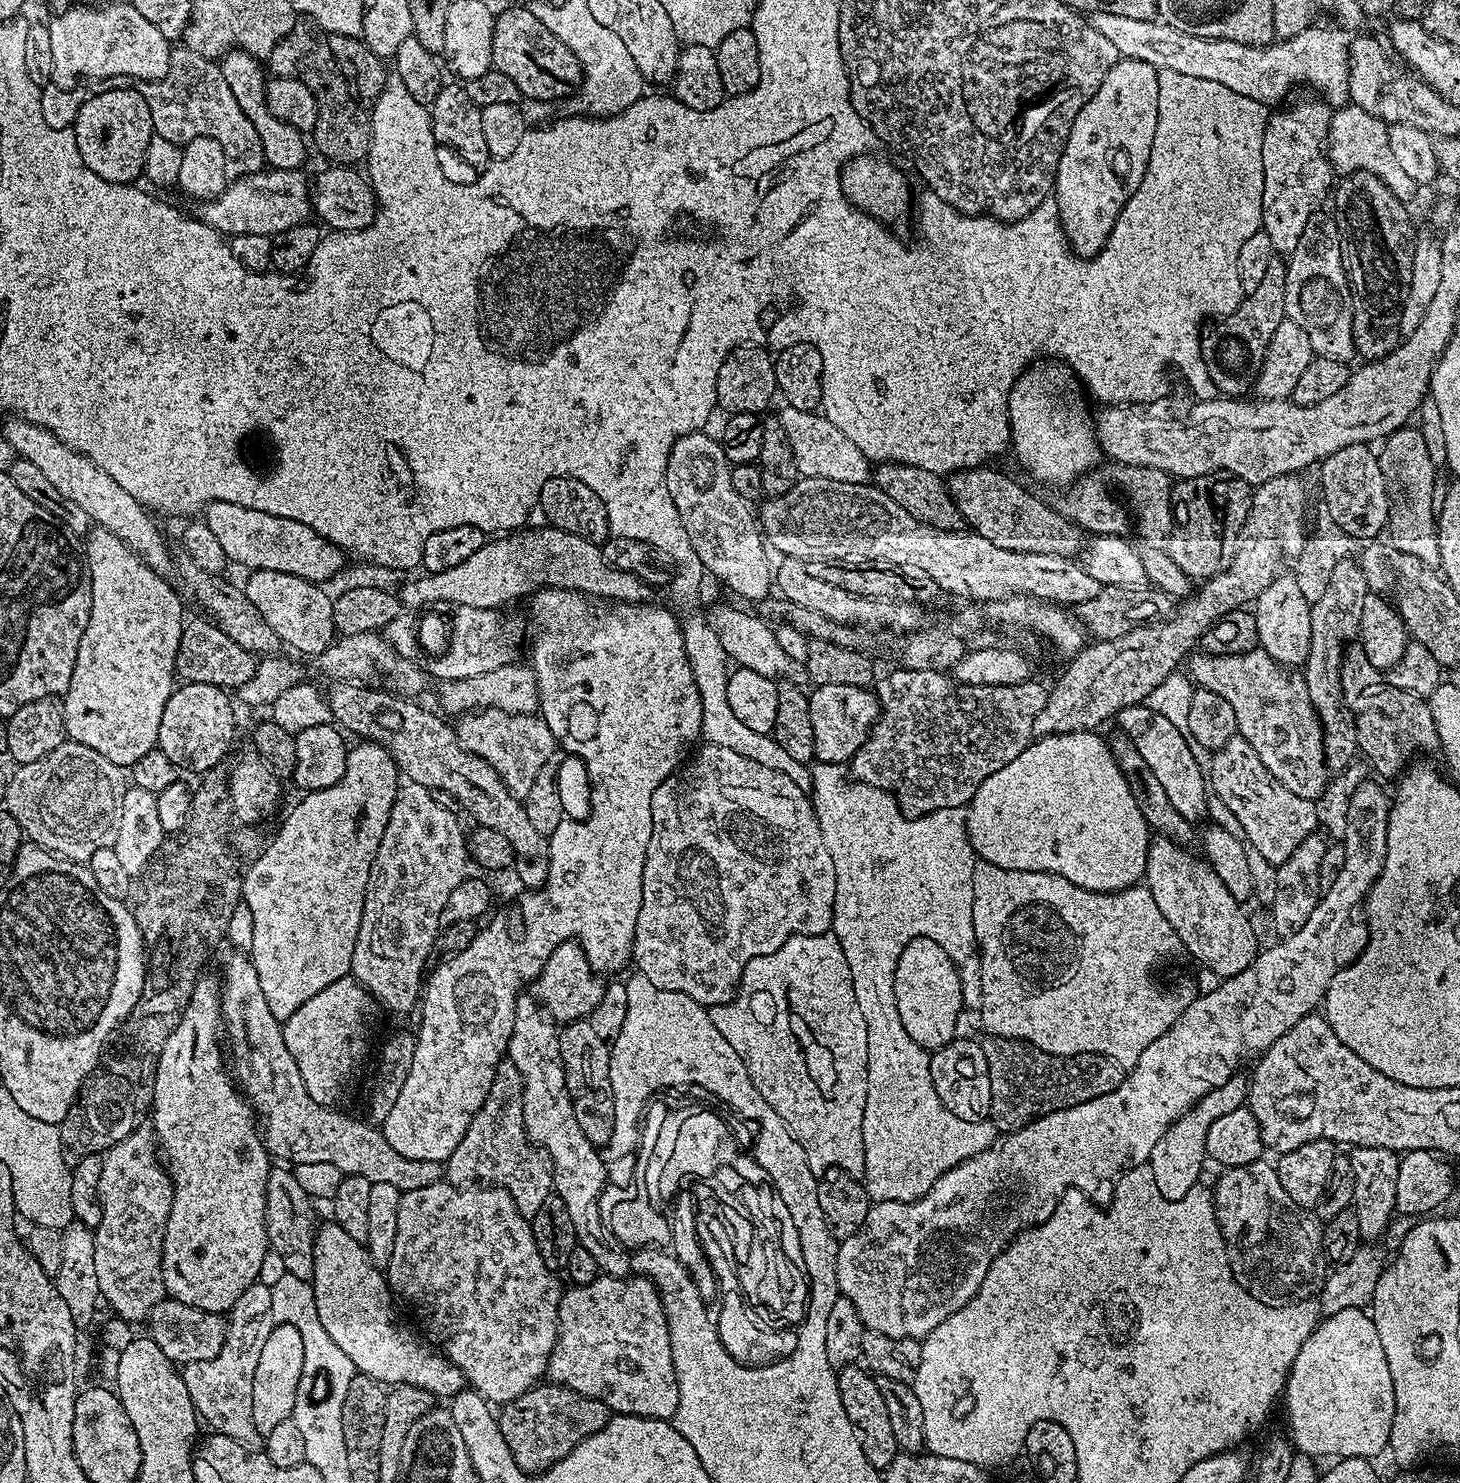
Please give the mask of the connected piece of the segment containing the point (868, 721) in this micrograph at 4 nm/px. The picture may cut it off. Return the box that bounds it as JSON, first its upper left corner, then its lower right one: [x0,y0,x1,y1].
[808,685,882,765]

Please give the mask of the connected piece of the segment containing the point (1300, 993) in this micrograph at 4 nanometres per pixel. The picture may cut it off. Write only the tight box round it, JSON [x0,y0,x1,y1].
[836,779,1390,1341]

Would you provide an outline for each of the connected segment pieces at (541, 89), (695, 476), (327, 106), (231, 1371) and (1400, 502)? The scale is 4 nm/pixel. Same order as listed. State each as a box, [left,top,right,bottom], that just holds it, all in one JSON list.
[[492,7,584,100],[666,430,774,600],[266,23,372,166],[182,1282,273,1450],[1378,426,1439,562]]

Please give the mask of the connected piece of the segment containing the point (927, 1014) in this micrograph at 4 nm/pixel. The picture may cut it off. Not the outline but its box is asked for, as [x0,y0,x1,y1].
[894,936,966,1050]

